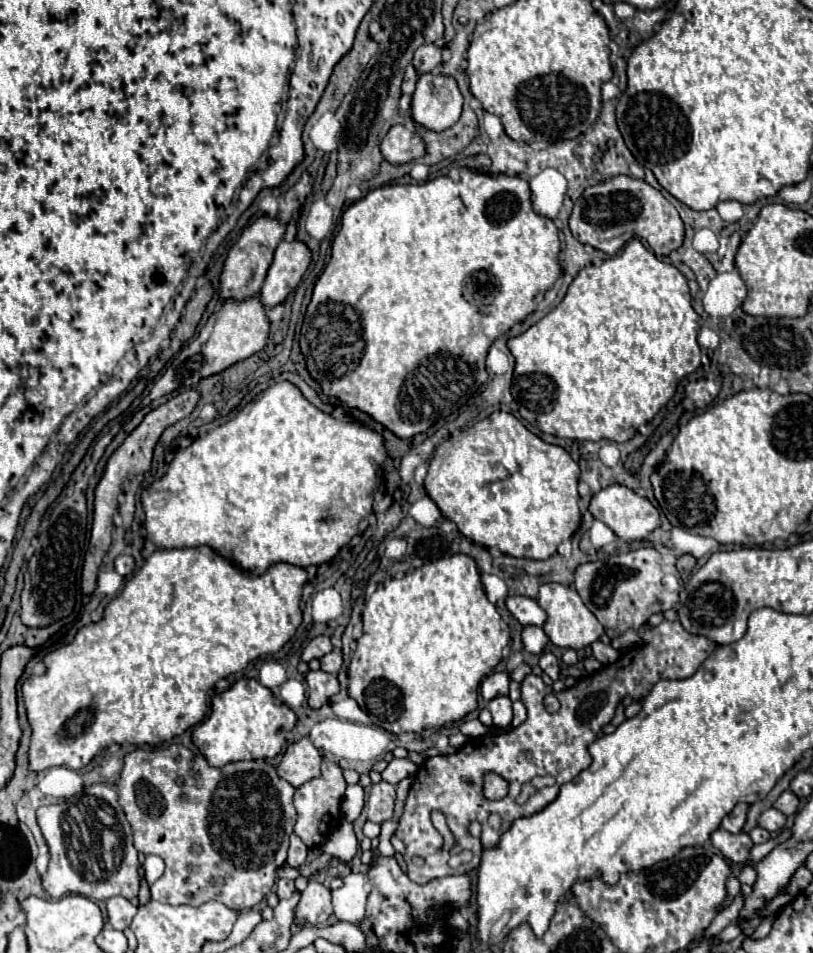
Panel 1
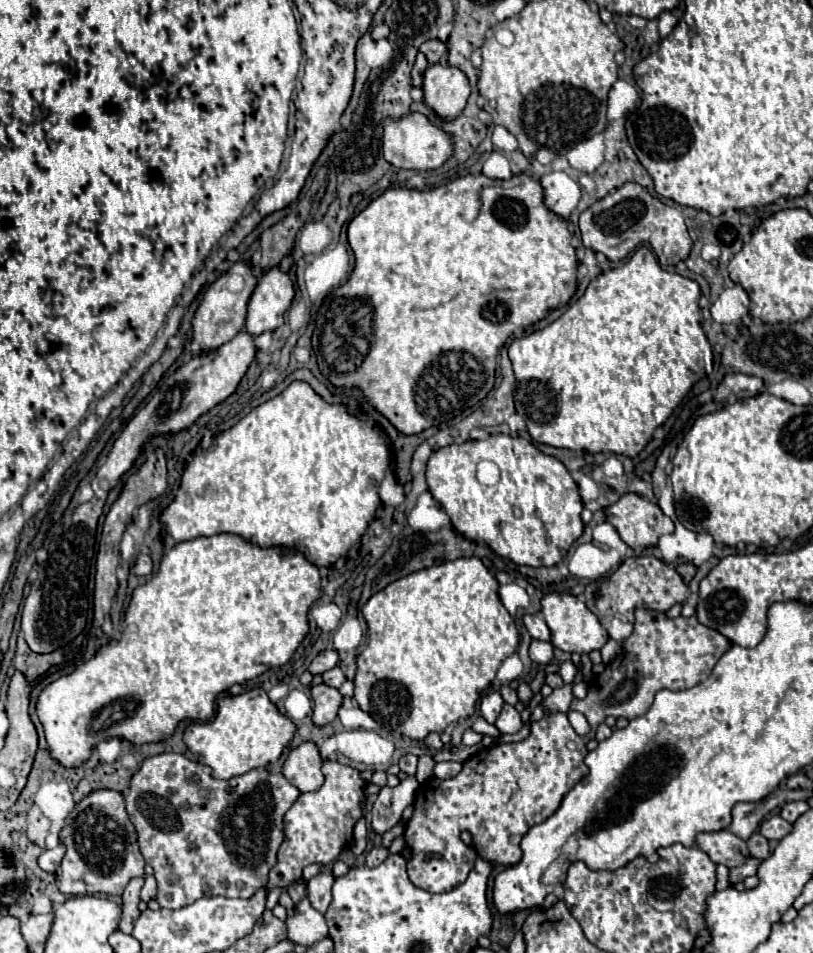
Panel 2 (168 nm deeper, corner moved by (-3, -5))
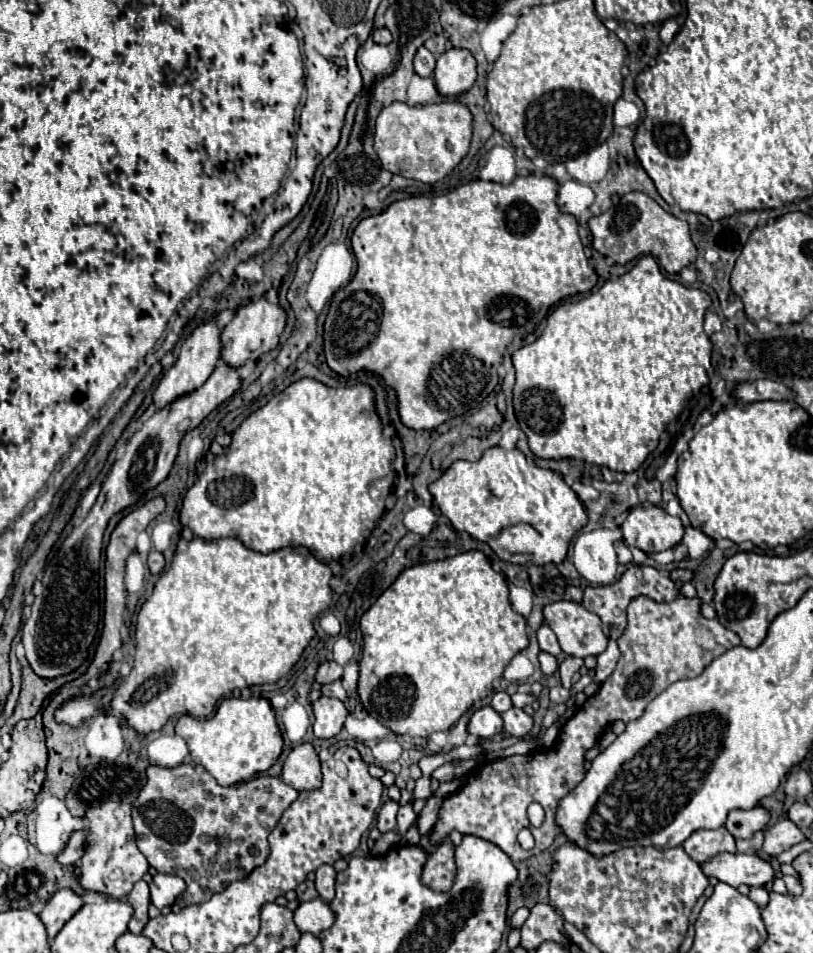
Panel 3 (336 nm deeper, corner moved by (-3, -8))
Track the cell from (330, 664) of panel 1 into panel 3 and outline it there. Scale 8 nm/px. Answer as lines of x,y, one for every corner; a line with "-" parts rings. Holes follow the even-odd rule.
334,681
330,685
322,687
322,695
324,697
336,697
340,701
346,701
346,689
342,687
342,681

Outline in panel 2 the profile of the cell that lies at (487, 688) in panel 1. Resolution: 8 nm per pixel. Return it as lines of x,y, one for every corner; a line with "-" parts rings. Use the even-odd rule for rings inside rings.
490,692
480,700
480,712
490,724
494,724
494,720
498,718
502,706
504,706
504,700
502,700
502,696
498,692

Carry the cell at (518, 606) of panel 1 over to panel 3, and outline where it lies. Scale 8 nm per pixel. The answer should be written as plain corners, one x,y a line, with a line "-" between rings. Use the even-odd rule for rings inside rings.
542,623
542,627
538,629
538,645
540,645
540,649
542,649
544,653
550,653
550,655
554,655
554,657
558,657
558,655
562,653
554,631
552,631
546,623

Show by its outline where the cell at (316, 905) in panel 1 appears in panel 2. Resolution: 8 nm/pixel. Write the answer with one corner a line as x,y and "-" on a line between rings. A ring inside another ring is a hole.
320,872
308,880
308,900
320,914
324,914
332,902
332,882
334,876
328,872

